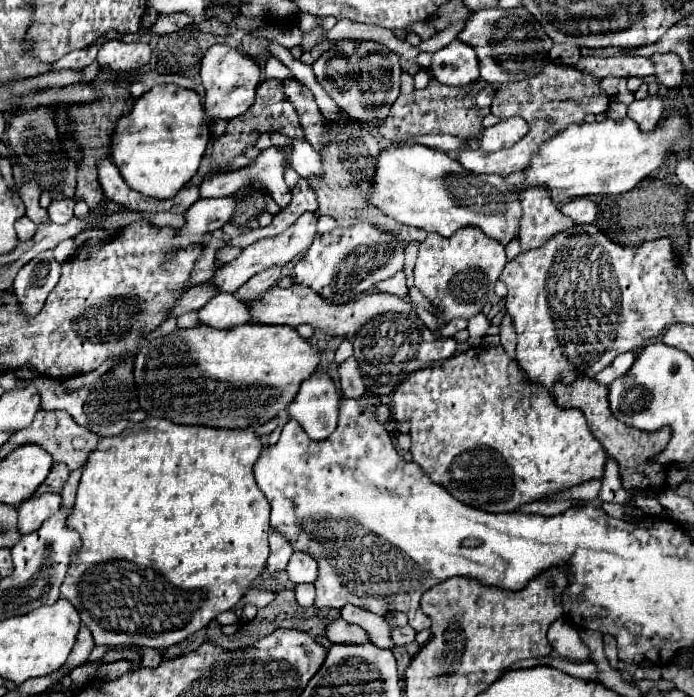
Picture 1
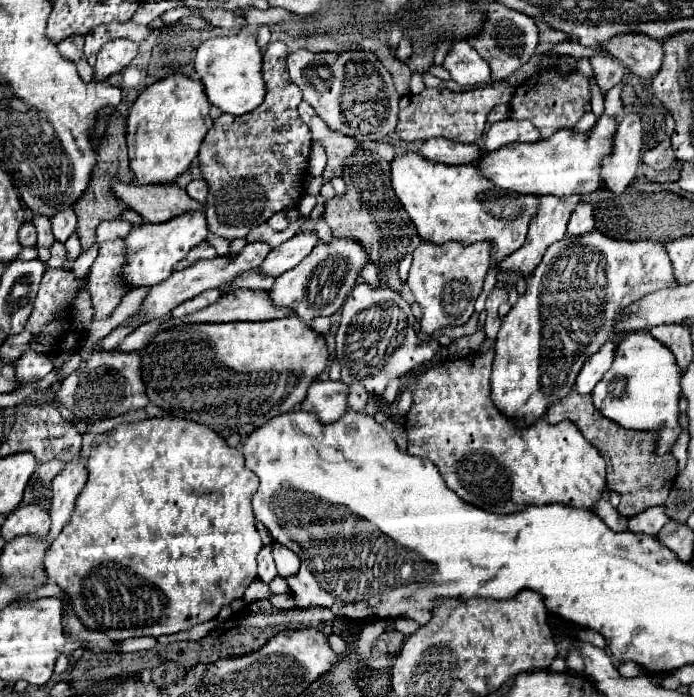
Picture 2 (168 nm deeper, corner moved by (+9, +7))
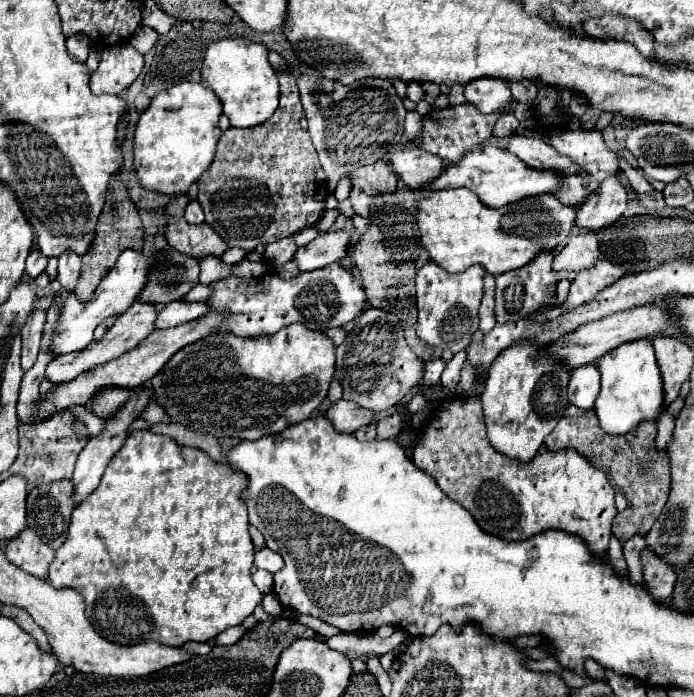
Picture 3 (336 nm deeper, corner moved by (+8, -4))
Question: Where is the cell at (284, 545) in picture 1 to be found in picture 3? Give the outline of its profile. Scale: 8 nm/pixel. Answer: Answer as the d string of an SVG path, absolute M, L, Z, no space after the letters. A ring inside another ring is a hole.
M258 569L254 575L252 575L256 587L266 595L266 593L272 593L272 573L270 571L264 571L264 569Z

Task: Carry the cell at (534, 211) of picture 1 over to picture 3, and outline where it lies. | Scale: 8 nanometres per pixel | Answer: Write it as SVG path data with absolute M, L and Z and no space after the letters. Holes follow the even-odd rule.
M542 251L542 255L536 255L534 263L528 263L518 271L508 271L506 275L496 277L496 321L498 323L516 321L538 311L544 305L552 305L556 283L560 281L552 271L554 257L556 257L554 251Z

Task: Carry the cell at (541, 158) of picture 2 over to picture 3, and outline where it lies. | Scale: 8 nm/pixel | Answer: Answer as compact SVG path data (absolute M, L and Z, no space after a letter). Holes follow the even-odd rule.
M480 145L474 147L464 155L462 161L454 165L446 165L438 179L424 185L426 189L456 189L466 187L472 193L478 195L478 199L488 207L502 207L506 203L514 203L520 199L526 199L530 195L542 195L542 193L554 193L562 185L562 177L556 171L538 171L532 167L524 167L516 155L496 147L496 145Z

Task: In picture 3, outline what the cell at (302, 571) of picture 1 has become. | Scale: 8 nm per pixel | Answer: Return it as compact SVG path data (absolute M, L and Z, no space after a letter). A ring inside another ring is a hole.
M264 547L264 549L256 551L254 565L256 565L256 567L262 567L262 569L266 569L266 571L270 571L270 573L278 573L280 567L284 567L284 559L282 559L276 551Z

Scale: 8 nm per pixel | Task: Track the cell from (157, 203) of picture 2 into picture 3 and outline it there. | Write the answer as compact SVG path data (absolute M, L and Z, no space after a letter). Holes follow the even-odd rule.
M180 219L178 223L168 223L164 237L168 245L184 255L190 257L204 257L204 255L222 255L228 247L218 237L218 233L212 231L210 225L190 225L186 219Z

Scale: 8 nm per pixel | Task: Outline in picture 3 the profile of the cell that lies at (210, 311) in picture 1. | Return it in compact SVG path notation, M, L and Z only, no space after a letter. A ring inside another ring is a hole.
M186 301L168 303L158 315L156 329L168 329L168 327L176 327L176 325L194 321L208 311L210 311L210 305L204 303L204 301L198 301L198 303L186 303Z

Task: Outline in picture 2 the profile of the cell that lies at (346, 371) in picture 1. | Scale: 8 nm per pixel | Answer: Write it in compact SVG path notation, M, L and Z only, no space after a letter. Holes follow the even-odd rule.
M349 386L349 408L351 410L363 412L365 406L367 406L367 398L369 398L369 394L365 392L365 388L361 388L361 386Z

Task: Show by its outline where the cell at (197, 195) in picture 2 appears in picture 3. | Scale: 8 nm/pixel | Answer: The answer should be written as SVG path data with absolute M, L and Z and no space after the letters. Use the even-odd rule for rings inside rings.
M194 199L186 205L186 211L184 211L184 219L188 223L202 223L204 221L204 215L202 215L202 205Z

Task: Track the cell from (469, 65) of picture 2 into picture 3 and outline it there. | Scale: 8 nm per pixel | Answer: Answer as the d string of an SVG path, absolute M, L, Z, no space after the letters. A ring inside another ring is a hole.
M476 79L474 83L466 83L464 97L482 113L504 109L512 99L508 83L502 83L502 79Z

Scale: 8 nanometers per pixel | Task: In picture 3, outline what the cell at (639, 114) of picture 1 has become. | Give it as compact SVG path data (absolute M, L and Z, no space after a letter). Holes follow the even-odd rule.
M610 175L610 179L604 179L598 191L588 195L586 203L578 207L576 225L586 231L598 231L612 225L624 213L626 199L622 175Z

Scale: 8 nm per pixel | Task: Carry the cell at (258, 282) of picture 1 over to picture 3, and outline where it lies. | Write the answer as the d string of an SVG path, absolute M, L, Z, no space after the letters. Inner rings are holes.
M330 229L326 233L320 233L306 247L298 247L292 261L298 265L300 271L314 271L342 259L346 255L348 245L350 235L344 229Z

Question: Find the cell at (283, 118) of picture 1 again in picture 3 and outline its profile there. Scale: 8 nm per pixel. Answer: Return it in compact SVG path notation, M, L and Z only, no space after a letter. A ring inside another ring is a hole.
M276 71L280 83L278 111L262 125L250 129L230 127L218 141L218 151L206 173L198 179L198 201L206 213L206 223L218 231L228 247L254 251L258 243L272 243L280 237L294 235L296 231L314 225L324 213L322 193L326 195L326 181L322 187L322 169L314 151L308 131L302 131L302 103L294 75L290 71Z

